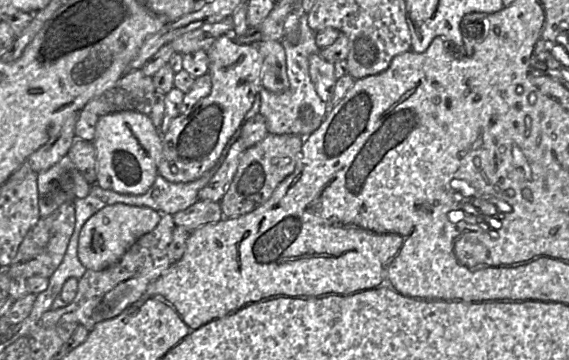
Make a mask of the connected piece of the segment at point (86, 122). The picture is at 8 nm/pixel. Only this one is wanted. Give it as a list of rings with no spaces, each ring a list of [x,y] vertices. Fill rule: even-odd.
[[[141,69],[127,71],[112,88],[79,111],[74,129],[76,139],[92,142],[96,123],[103,115],[131,110],[149,116],[154,93],[152,77],[145,75]]]

